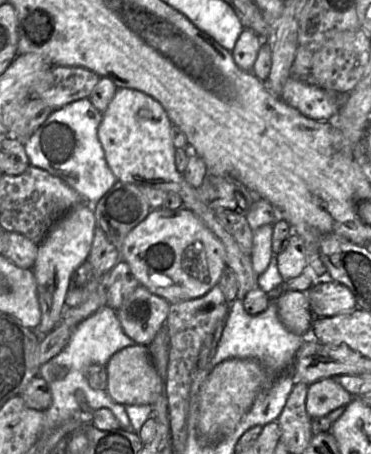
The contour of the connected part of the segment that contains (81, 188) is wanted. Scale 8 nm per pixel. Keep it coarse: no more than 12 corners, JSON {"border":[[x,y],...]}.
{"border":[[88,98],[24,143],[30,165],[96,204],[117,179]]}

